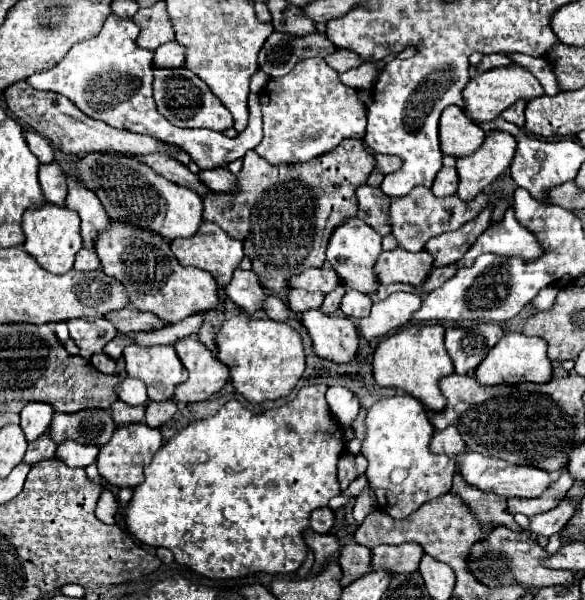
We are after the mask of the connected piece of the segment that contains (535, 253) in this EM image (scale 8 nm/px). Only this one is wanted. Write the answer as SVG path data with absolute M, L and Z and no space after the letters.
M509 208L499 224L489 226L487 232L475 240L475 244L465 252L461 264L471 266L477 256L483 252L499 254L499 256L519 256L525 260L537 260L543 254L543 246L539 240L516 220L514 211Z

